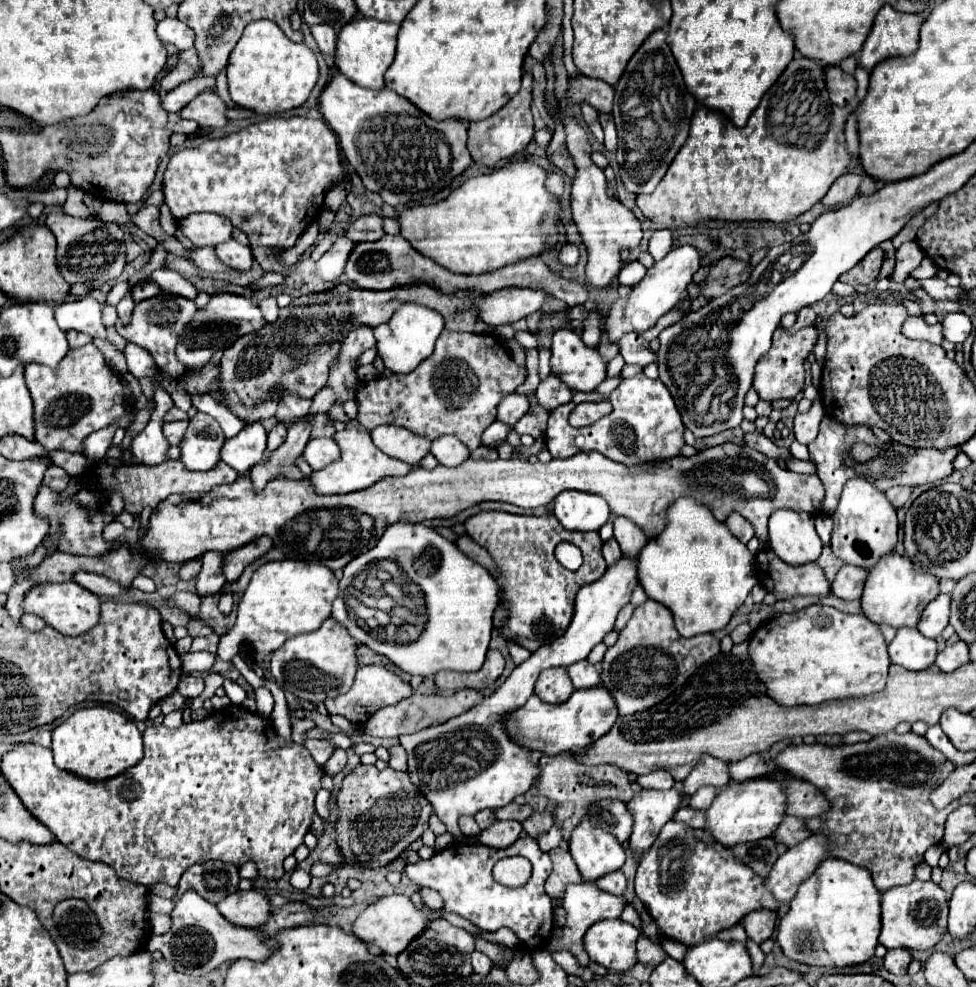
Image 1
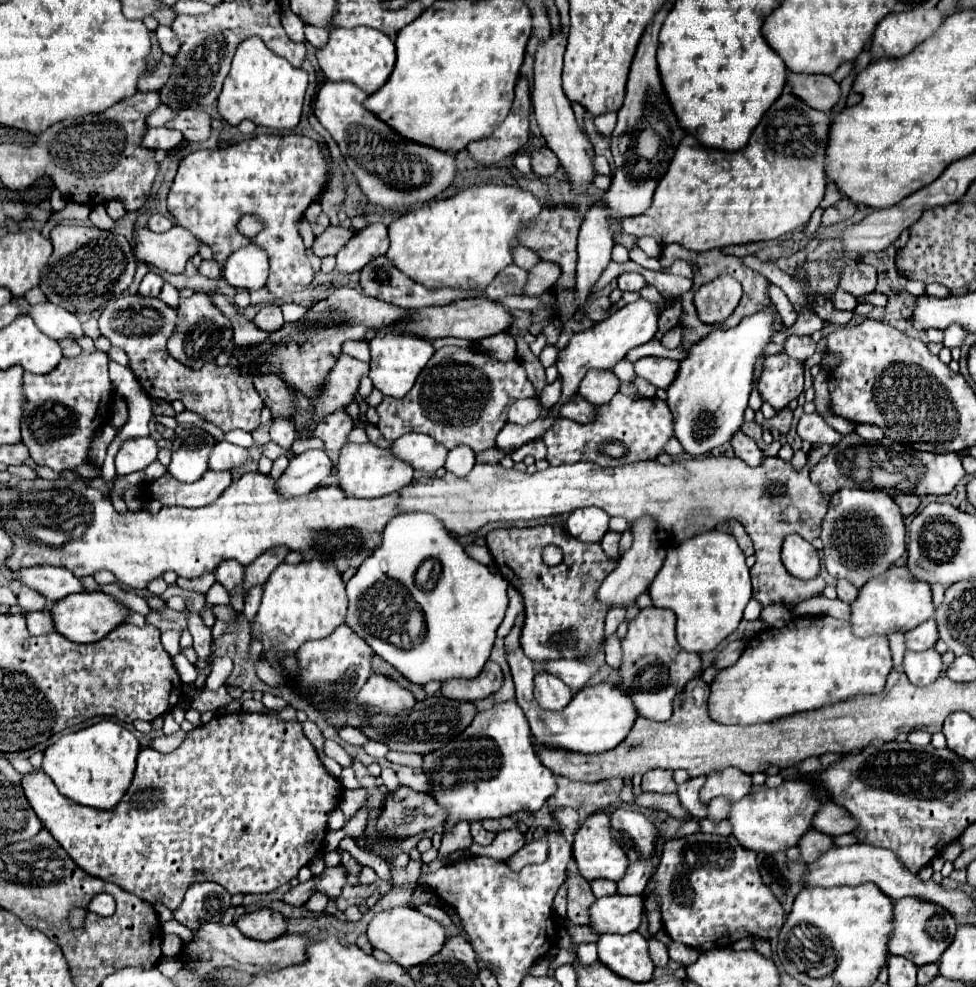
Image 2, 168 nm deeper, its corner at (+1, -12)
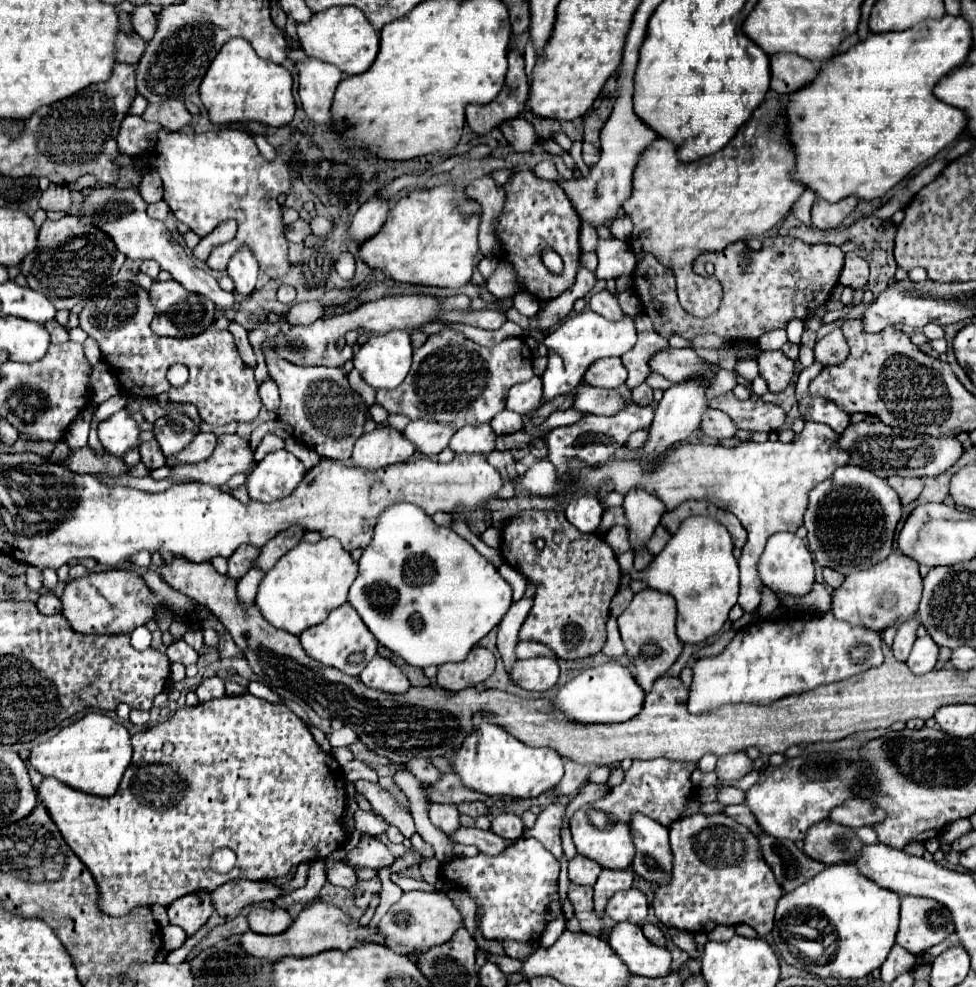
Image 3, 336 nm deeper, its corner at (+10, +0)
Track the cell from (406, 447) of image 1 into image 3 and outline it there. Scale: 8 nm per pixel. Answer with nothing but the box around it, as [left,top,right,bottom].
[403,421,453,457]

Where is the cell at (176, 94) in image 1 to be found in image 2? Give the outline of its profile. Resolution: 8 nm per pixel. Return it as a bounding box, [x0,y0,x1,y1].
[148,105,176,127]

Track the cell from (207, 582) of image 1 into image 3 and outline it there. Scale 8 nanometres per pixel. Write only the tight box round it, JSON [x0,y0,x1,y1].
[227,545,259,579]

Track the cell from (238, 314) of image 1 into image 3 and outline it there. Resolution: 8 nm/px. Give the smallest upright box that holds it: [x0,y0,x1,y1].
[149,281,215,339]

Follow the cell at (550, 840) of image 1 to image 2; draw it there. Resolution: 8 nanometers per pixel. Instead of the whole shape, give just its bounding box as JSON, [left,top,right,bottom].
[506,837,548,871]

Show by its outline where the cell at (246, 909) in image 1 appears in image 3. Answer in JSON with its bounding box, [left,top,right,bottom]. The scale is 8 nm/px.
[247,907,293,935]

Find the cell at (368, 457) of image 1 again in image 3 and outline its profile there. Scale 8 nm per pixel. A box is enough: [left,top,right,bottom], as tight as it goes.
[351,427,415,471]

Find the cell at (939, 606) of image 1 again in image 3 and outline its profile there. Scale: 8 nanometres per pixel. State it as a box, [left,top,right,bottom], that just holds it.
[893,617,919,661]

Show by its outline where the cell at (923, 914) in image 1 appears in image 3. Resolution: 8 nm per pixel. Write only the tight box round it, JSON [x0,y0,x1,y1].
[897,897,953,955]

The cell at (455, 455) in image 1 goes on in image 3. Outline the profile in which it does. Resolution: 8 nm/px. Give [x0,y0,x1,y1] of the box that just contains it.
[449,425,495,453]

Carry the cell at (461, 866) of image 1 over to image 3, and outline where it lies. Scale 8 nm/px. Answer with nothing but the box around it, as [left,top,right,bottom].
[441,837,561,941]

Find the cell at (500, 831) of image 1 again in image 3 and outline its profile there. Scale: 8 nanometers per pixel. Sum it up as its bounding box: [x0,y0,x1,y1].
[491,813,525,839]

